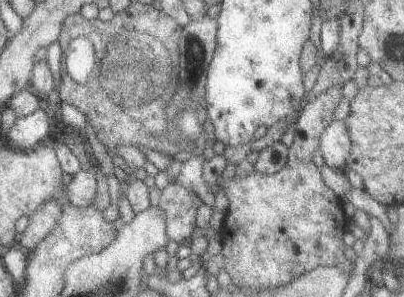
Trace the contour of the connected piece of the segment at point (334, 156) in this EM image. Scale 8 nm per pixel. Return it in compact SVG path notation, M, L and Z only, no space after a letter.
M333 120L322 129L317 149L325 165L344 169L350 147L350 137L343 120Z

